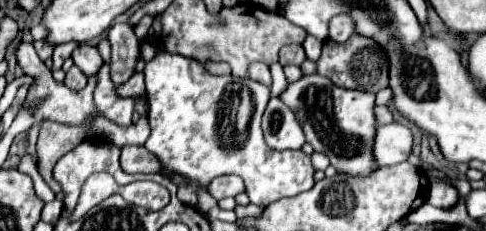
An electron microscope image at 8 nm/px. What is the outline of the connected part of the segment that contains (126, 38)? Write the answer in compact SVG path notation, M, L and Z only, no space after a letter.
M126 23L114 25L108 31L108 41L112 47L112 59L110 59L110 77L116 86L128 81L136 71L136 61L140 55L138 39L134 35L134 29Z

